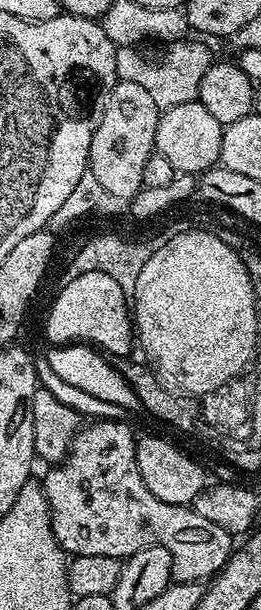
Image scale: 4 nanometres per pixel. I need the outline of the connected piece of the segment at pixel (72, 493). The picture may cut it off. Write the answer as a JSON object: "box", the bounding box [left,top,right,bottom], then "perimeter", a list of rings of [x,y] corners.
{"box":[42,420,234,581],"perimeter":[[[124,420],[89,421],[64,461],[55,463],[42,478],[58,544],[68,556],[114,556],[121,560],[147,546],[161,546],[170,552],[175,581],[211,579],[227,564],[234,549],[233,535],[198,516],[191,505],[166,504],[146,488],[142,472],[138,472],[138,438],[127,424]]]}

